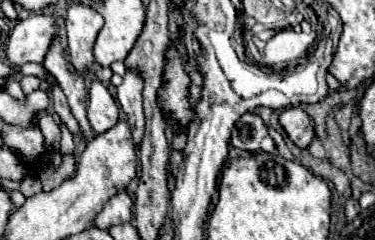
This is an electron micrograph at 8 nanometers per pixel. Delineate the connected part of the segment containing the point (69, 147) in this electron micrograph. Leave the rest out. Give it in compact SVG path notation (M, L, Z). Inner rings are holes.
M61 124L61 132L63 132L63 140L61 140L61 148L59 148L59 154L73 154L73 148L75 148L75 142L73 142L73 136L71 132Z

